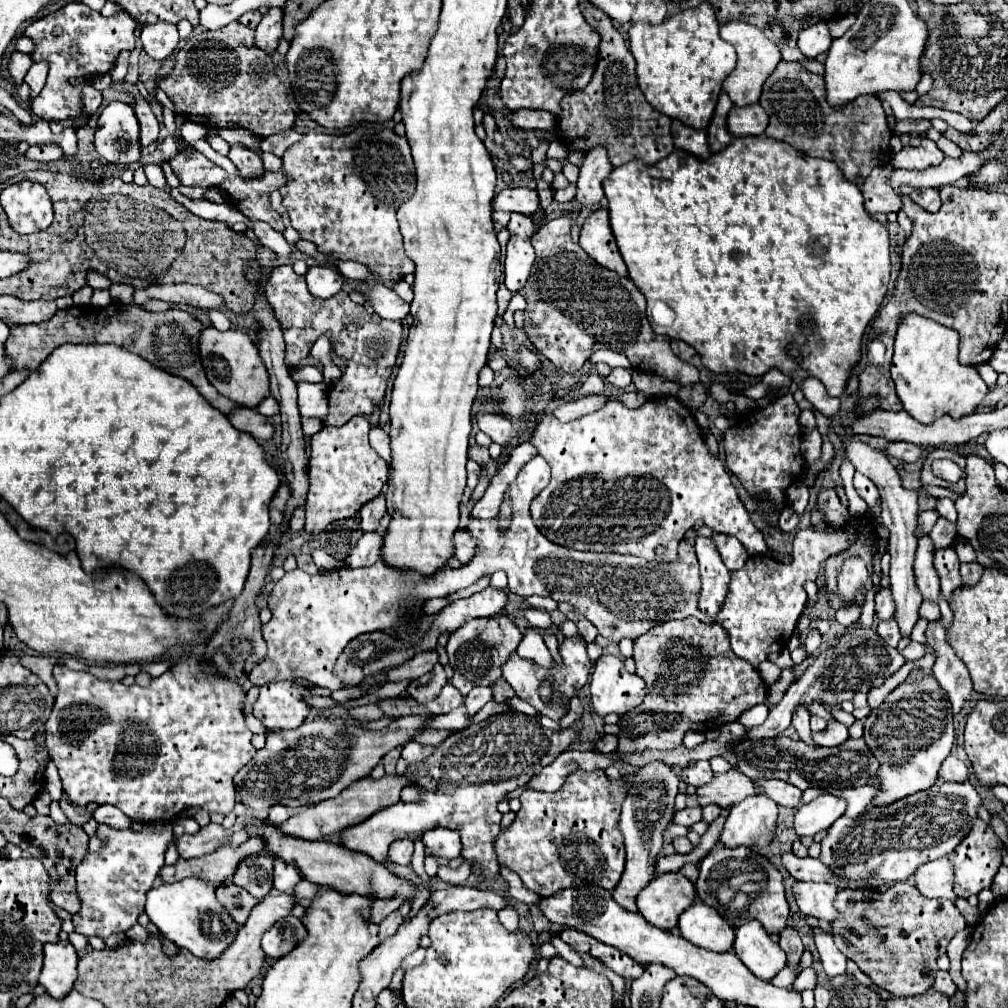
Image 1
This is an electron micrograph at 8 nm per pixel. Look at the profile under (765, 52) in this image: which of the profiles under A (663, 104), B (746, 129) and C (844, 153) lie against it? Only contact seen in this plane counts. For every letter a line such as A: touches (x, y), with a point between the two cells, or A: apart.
A: touches (735, 51)
B: touches (746, 105)
C: touches (766, 79)

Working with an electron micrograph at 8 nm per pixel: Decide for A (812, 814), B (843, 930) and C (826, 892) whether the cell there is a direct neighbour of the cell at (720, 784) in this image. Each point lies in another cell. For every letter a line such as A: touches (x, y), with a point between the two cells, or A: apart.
A: apart
B: apart
C: apart

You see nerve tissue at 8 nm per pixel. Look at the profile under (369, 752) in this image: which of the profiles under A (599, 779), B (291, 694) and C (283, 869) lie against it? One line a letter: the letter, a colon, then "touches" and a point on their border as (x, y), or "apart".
A: apart
B: touches (288, 728)
C: apart

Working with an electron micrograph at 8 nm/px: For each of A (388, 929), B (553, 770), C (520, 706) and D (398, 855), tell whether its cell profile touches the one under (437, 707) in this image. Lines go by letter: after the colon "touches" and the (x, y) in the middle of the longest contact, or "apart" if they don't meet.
A: apart
B: apart
C: apart
D: apart

